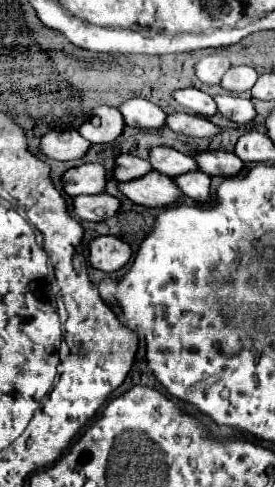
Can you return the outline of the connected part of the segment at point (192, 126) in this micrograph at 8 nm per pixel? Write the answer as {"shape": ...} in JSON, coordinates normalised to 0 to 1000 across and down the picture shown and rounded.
{"shape":[[[615,234],[607,238],[607,259],[629,271],[695,279],[695,283],[767,283],[811,271],[811,263],[796,263],[789,255],[745,246],[738,238],[716,234]]]}

